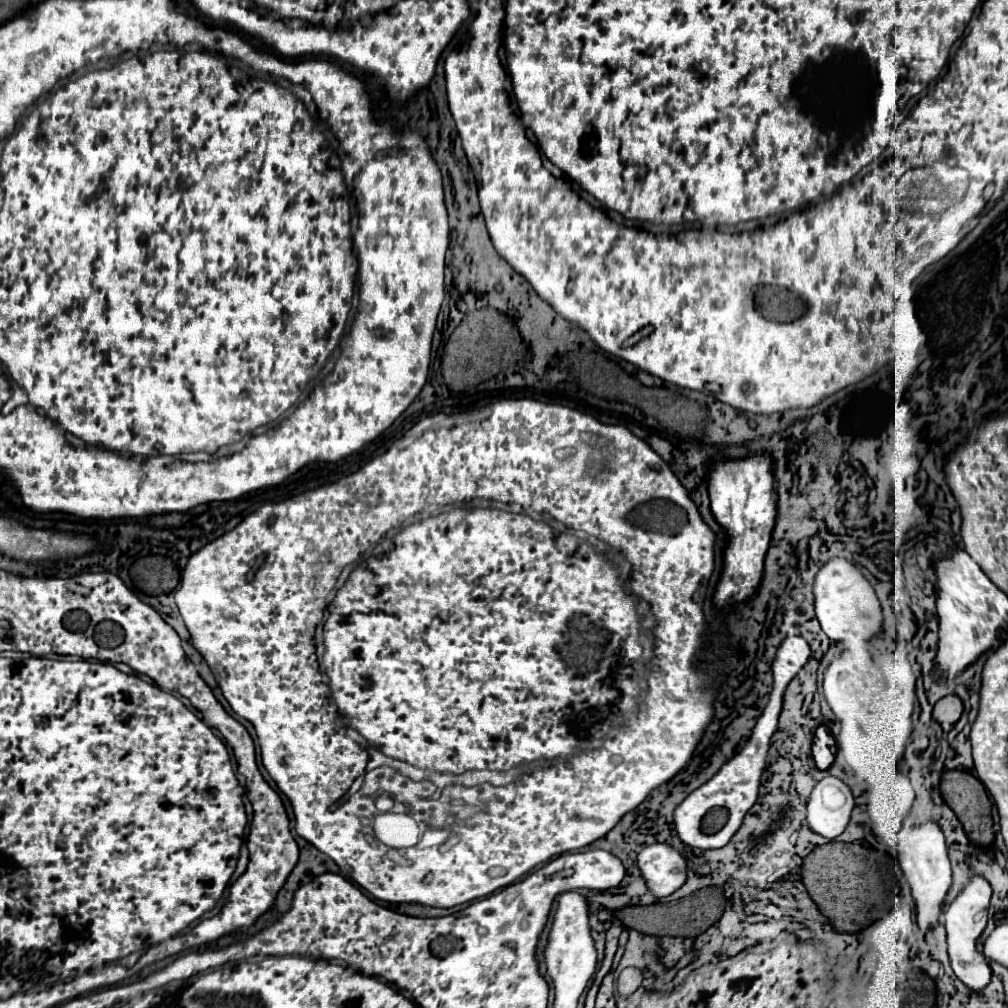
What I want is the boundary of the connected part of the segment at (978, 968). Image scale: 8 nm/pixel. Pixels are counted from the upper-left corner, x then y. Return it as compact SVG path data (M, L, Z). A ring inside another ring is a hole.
M972 874L970 882L964 884L960 894L954 898L954 902L944 912L944 926L948 932L948 954L954 974L972 990L980 992L990 982L990 966L984 960L982 952L976 948L976 940L982 934L986 920L988 920L988 902L990 902L990 884L986 878Z

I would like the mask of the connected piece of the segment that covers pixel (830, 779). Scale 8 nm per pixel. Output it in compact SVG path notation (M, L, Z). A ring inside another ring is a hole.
M826 774L808 798L808 826L828 840L840 836L850 820L854 794L838 776Z

